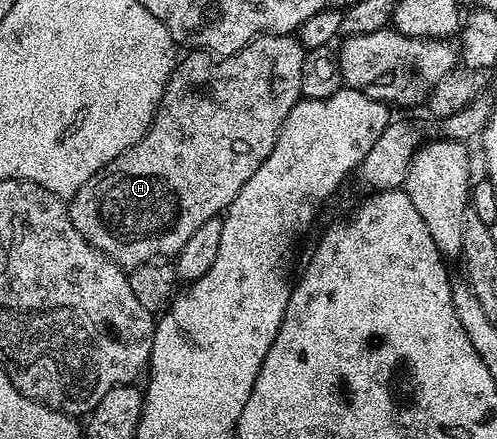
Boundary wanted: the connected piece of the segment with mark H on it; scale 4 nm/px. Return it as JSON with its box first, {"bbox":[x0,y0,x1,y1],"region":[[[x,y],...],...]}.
{"bbox":[68,33,307,271],"region":[[[263,33],[261,37],[245,45],[240,51],[233,53],[231,57],[221,59],[205,51],[187,52],[187,57],[183,61],[181,58],[175,64],[174,74],[171,75],[170,82],[166,85],[162,101],[158,105],[156,115],[146,134],[135,145],[128,147],[128,151],[116,155],[116,159],[112,159],[112,163],[96,175],[92,175],[92,179],[88,183],[84,183],[84,187],[80,187],[80,191],[76,191],[74,197],[69,198],[68,208],[72,227],[76,227],[76,231],[80,231],[80,235],[84,235],[84,239],[89,245],[99,249],[105,257],[112,258],[115,263],[127,271],[135,269],[137,265],[145,261],[173,258],[184,247],[184,243],[188,243],[190,236],[196,235],[196,231],[200,231],[200,226],[203,223],[208,223],[208,219],[219,216],[234,202],[240,187],[244,187],[244,183],[248,183],[248,179],[252,179],[252,175],[256,175],[256,171],[260,171],[260,163],[264,163],[264,159],[268,159],[268,155],[272,155],[280,127],[284,127],[284,119],[288,119],[288,111],[292,111],[294,104],[303,96],[301,67],[304,64],[306,52],[307,50],[303,49],[302,42],[298,40],[297,36],[289,33]]]}

